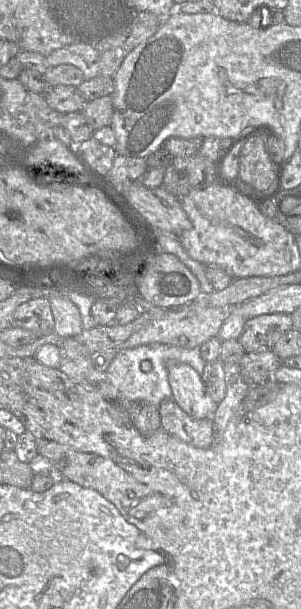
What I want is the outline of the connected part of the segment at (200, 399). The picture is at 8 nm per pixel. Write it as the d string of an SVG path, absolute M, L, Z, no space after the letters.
M177 360L166 362L173 400L195 419L213 420L218 404L214 402L202 376L190 365Z

